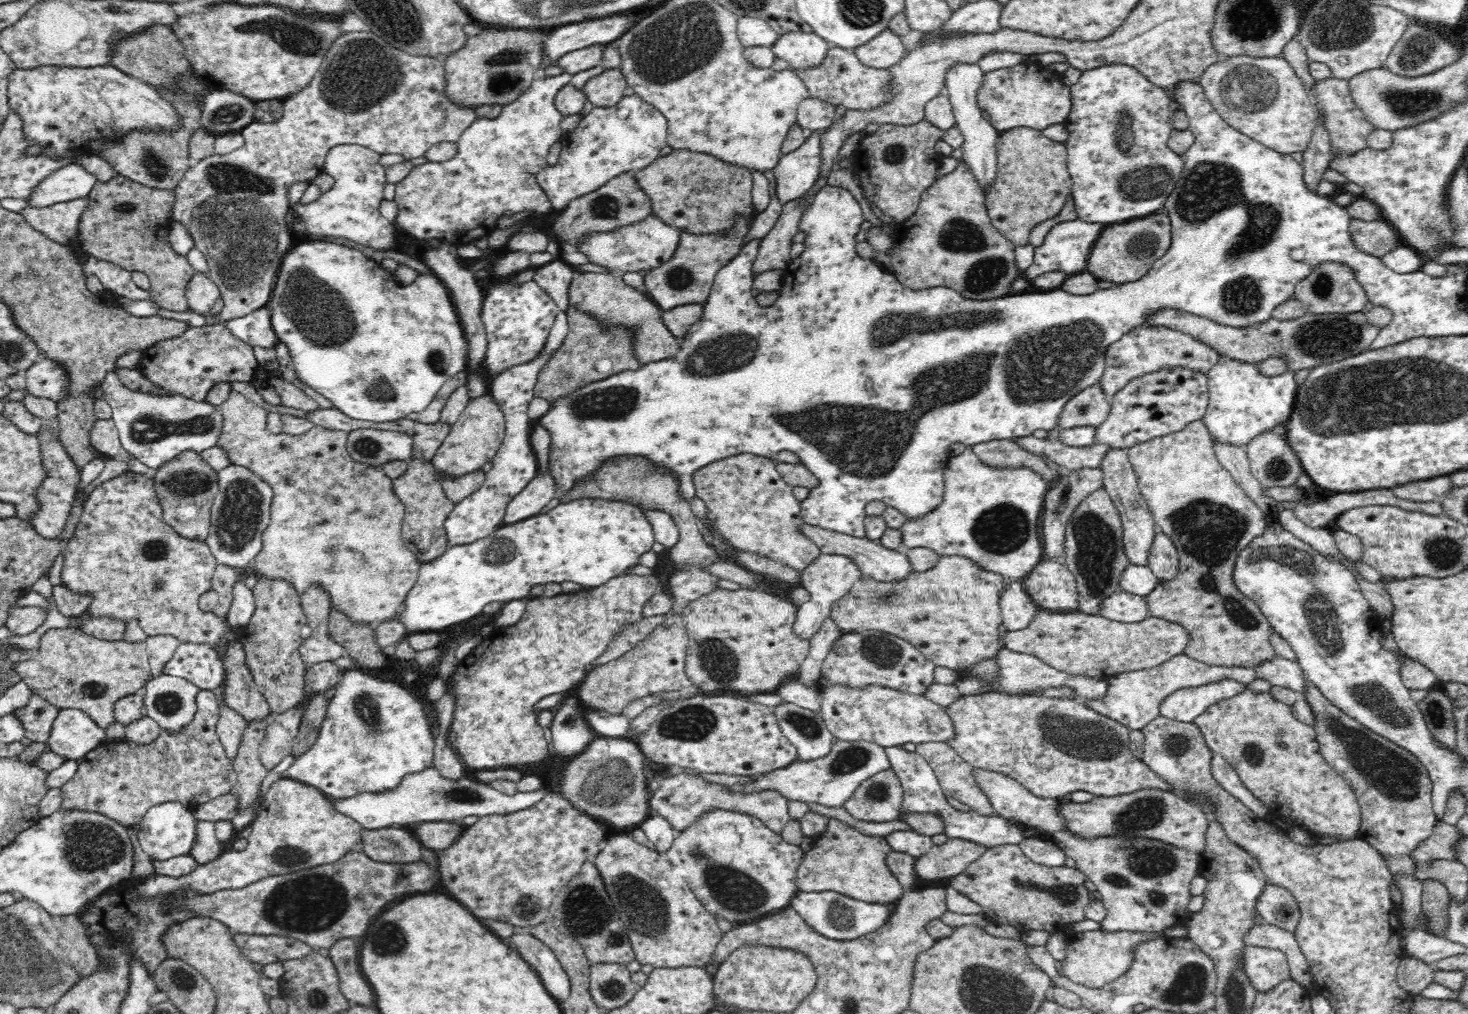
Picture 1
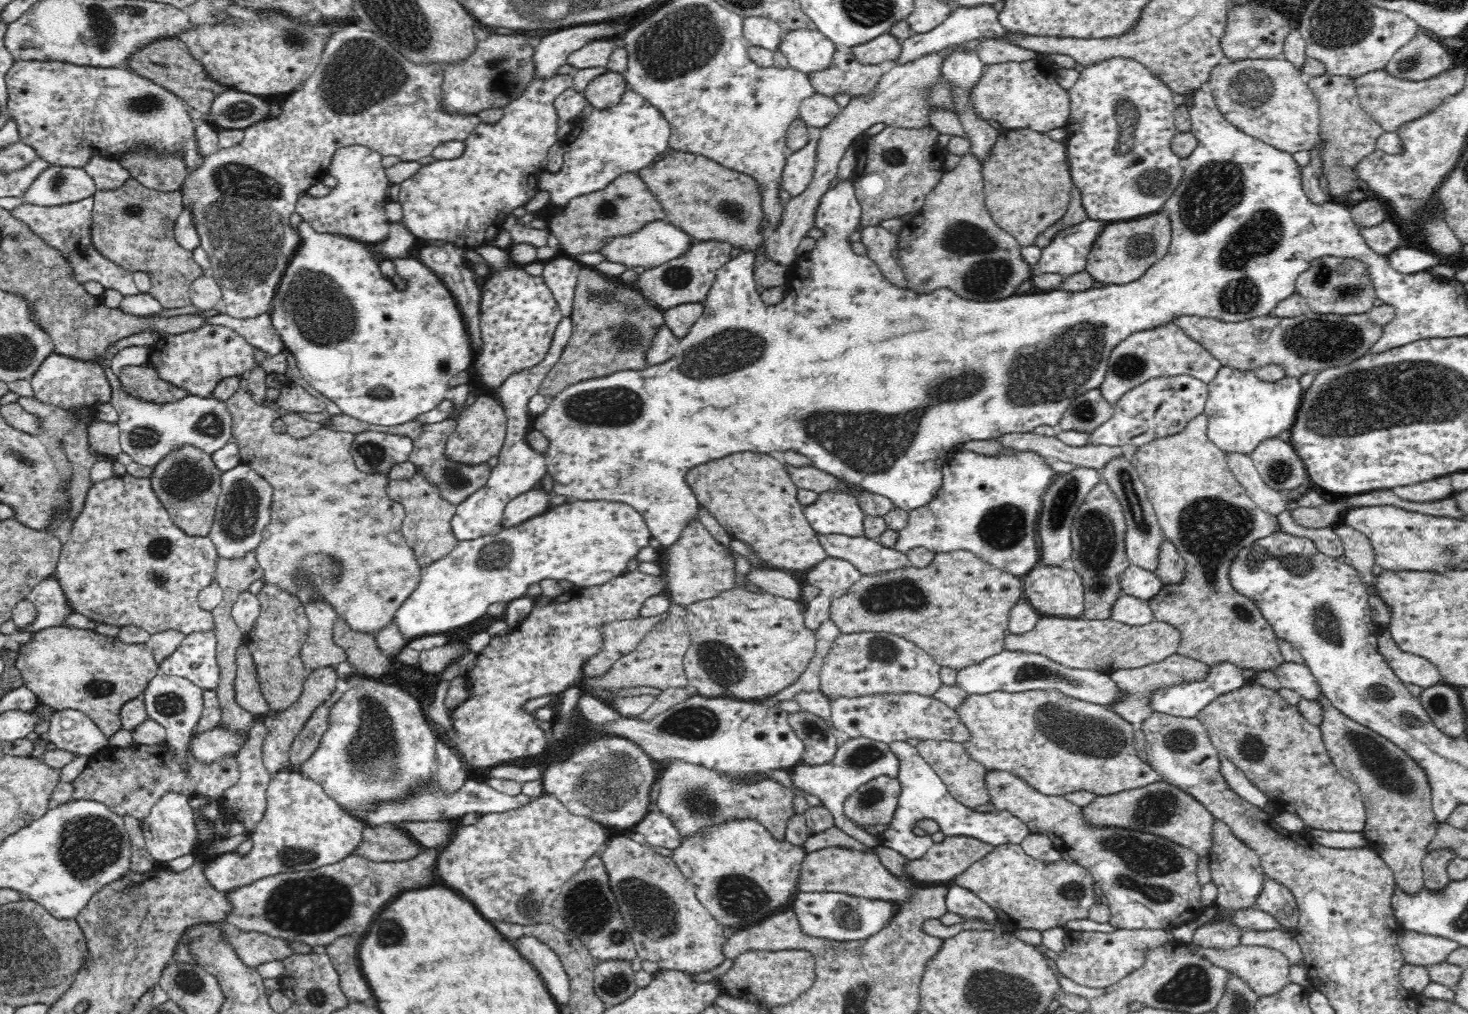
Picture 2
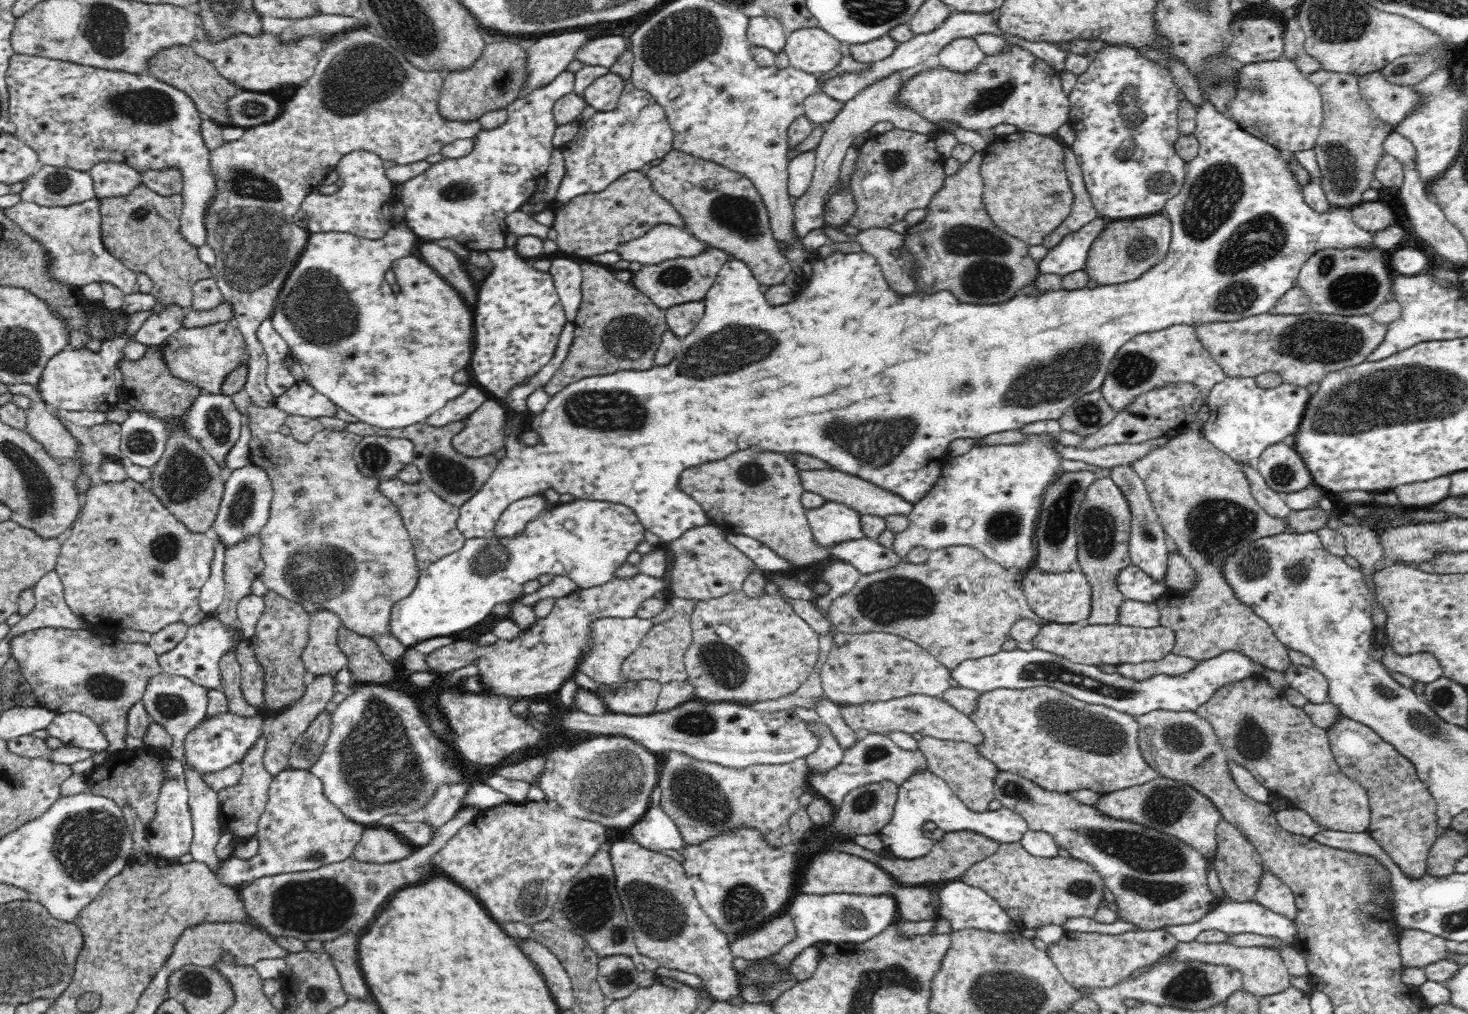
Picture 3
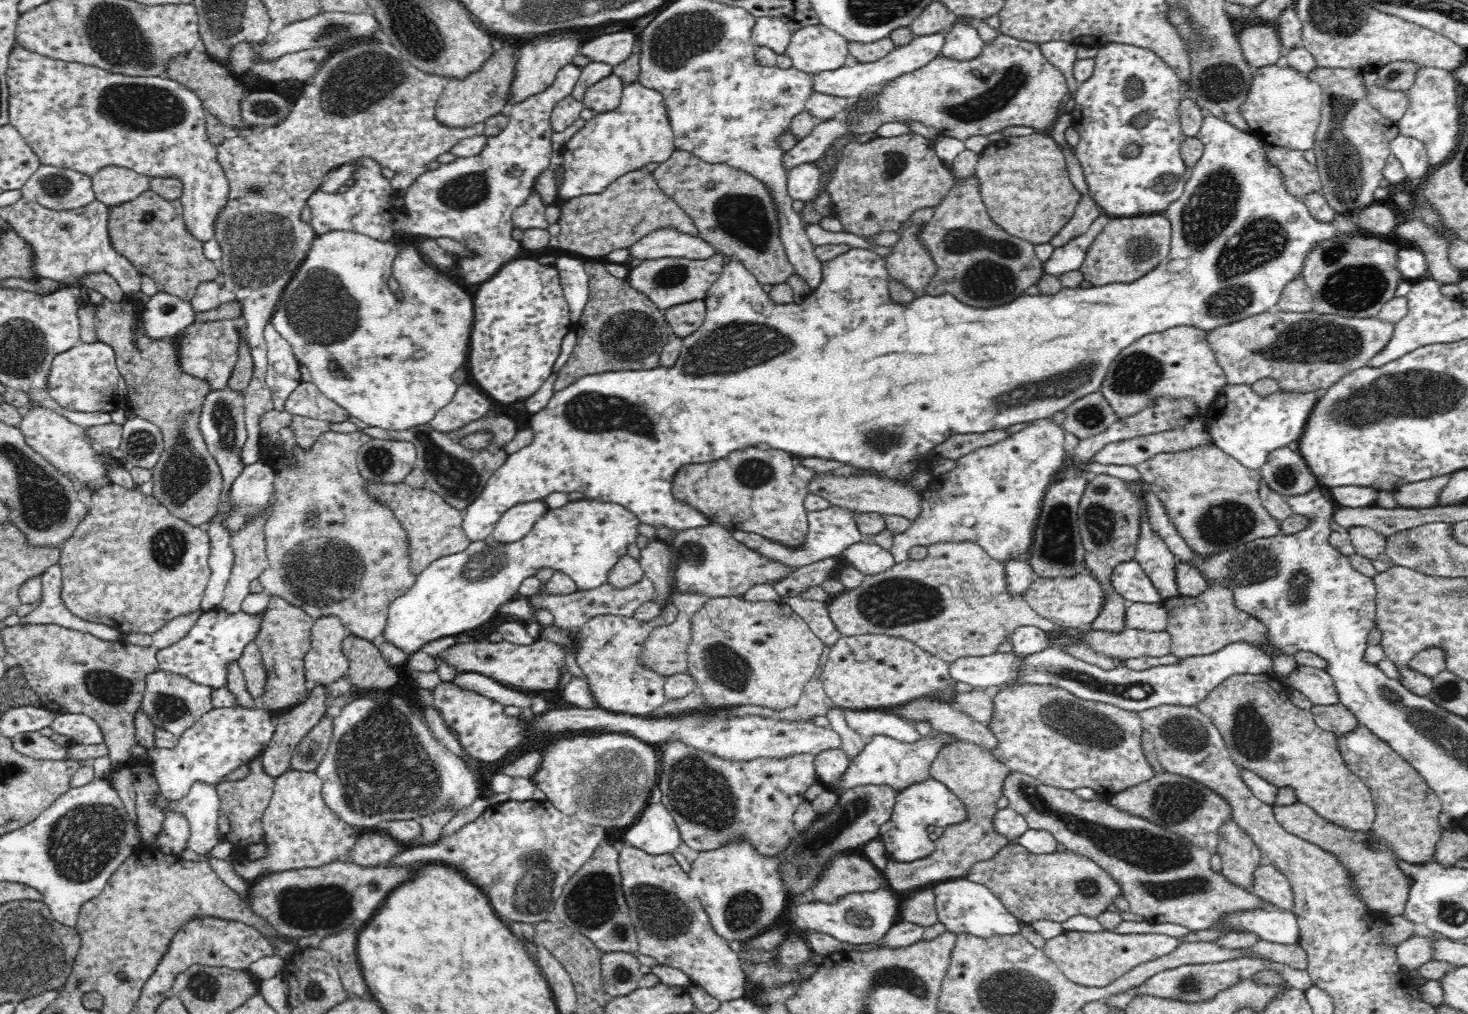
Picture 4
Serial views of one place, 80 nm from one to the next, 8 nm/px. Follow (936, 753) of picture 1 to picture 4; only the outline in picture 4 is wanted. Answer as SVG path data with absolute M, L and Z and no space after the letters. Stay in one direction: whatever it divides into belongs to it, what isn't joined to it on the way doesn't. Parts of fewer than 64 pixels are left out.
M968 741L950 743L937 754L929 771L932 778L943 782L964 803L964 807L966 807L966 820L960 820L956 824L944 827L944 831L939 836L939 839L935 840L933 853L927 857L916 859L914 862L888 860L884 876L887 879L888 887L898 896L898 904L901 897L916 890L921 890L924 886L932 886L932 882L943 883L944 881L966 876L966 872L977 862L994 857L997 852L1003 849L1003 846L1010 842L1003 834L995 831L995 828L993 828L993 818L1000 810L996 802L1002 798L1004 781L1012 773L1012 770L1007 768L1003 762L1000 762L993 755L992 750Z

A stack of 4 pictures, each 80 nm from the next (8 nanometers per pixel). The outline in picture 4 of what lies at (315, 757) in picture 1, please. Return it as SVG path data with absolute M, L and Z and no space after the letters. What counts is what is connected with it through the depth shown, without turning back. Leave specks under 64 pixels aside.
M370 691L359 698L351 697L348 703L343 705L341 714L333 719L333 724L333 737L331 738L327 753L322 762L317 766L315 773L322 779L324 784L324 799L328 808L332 809L332 812L338 816L338 819L352 826L352 828L356 828L356 830L382 826L385 822L391 820L414 820L414 818L420 818L420 816L437 813L438 811L445 811L446 809L452 811L452 818L454 818L461 810L468 808L474 801L482 797L483 788L488 785L487 782L478 782L478 778L472 774L472 770L466 768L466 764L456 754L448 752L447 748L436 739L433 732L430 732L430 728L424 726L424 716L420 712L416 712L400 696L388 696L384 691Z

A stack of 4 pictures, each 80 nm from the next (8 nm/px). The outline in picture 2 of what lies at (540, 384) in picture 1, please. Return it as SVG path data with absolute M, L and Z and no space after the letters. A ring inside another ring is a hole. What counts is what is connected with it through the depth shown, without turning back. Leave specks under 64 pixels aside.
M582 265L579 270L574 304L571 314L573 333L561 359L545 376L539 393L553 398L568 385L576 384L588 378L598 378L614 374L620 370L644 370L649 366L647 352L656 331L665 324L663 310L656 307L634 285L620 283L606 276L592 266ZM622 324L630 324L640 332L642 340L636 346L620 348L614 340L614 334L622 328Z

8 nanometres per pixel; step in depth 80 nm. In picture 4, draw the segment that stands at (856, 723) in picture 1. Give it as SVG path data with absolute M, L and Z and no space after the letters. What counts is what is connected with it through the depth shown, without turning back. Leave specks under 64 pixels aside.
M918 697L905 705L884 707L883 710L893 712L908 722L930 722L931 732L942 731L942 733L957 736L962 741L973 742L986 749L994 750L999 743L989 727L975 721L953 704L938 701L938 699Z

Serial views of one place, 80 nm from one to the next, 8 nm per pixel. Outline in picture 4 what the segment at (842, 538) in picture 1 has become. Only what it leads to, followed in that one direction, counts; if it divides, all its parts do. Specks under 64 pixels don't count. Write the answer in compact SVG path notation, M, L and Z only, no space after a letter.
M864 540L849 546L843 552L842 558L850 562L852 567L868 576L880 574L896 566L891 551L874 542L864 543Z

